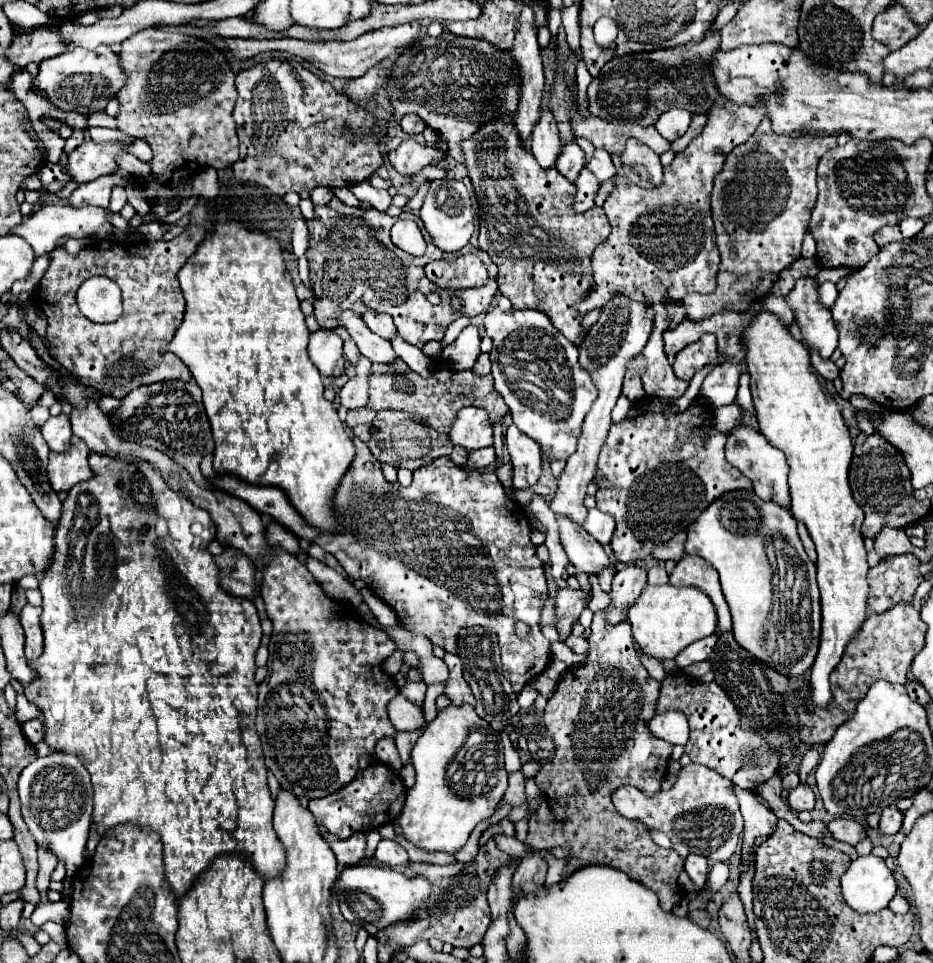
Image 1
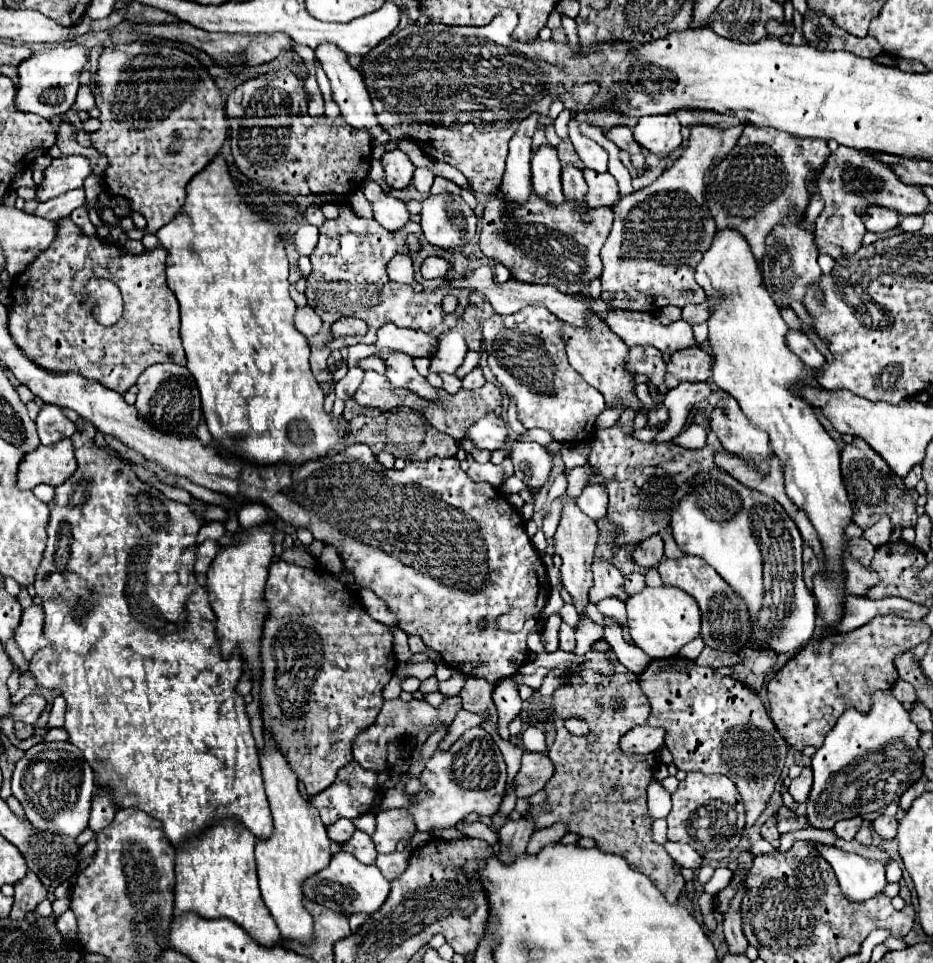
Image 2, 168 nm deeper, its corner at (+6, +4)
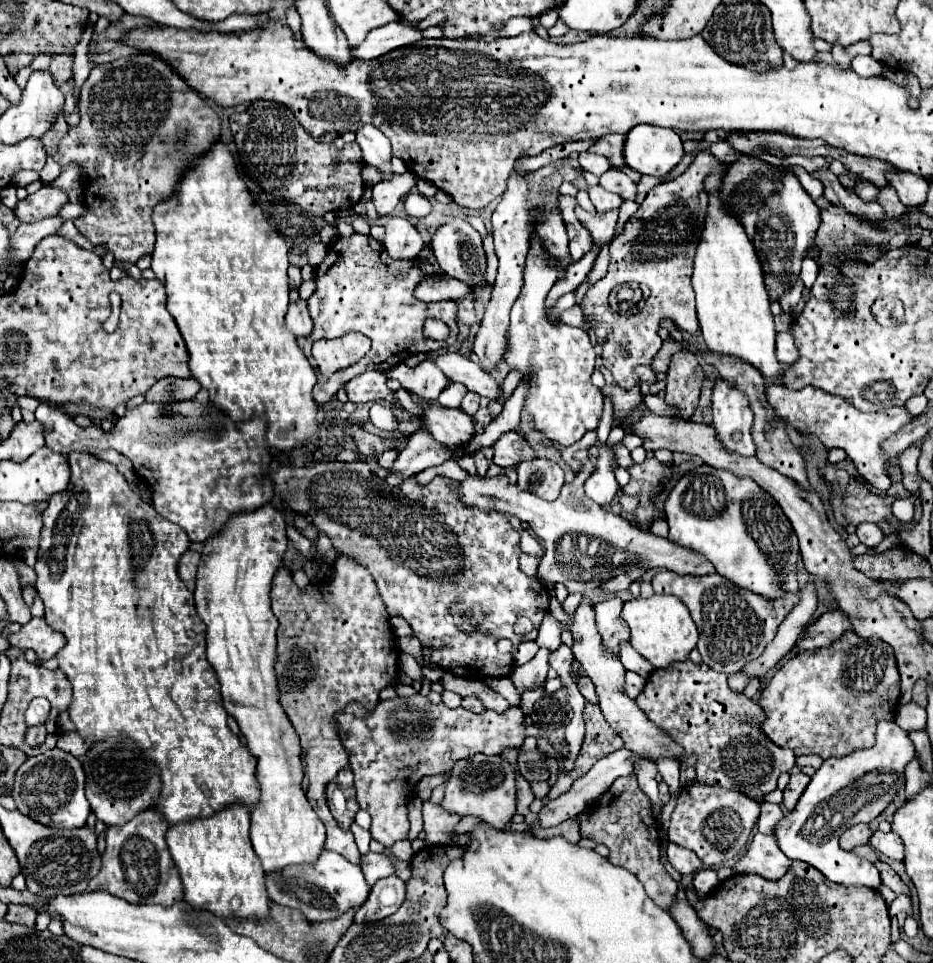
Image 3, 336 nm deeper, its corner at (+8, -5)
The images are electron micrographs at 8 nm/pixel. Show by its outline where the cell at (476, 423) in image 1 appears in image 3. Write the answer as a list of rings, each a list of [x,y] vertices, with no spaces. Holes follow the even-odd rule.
[[[507,431],[503,433],[495,443],[493,443],[493,459],[495,465],[499,467],[511,467],[515,463],[521,463],[525,459],[535,457],[533,449],[529,447],[529,443],[517,433],[517,431]]]

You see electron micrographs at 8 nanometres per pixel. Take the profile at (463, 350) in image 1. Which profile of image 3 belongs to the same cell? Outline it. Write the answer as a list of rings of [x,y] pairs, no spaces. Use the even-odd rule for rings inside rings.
[[[421,361],[415,369],[410,369],[404,362],[386,372],[388,378],[401,381],[401,385],[409,391],[417,391],[417,395],[425,399],[437,399],[439,393],[447,387],[449,379],[437,369],[431,361]]]

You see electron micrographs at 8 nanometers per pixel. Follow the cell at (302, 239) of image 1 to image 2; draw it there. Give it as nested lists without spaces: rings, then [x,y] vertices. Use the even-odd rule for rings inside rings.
[[[305,224],[297,230],[295,234],[295,246],[297,246],[297,252],[299,254],[305,254],[305,256],[311,256],[315,246],[317,246],[317,240],[319,240],[319,230],[317,226],[311,226],[311,224]]]

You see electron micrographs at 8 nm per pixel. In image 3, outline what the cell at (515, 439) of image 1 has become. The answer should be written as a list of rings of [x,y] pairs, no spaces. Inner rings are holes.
[[[533,457],[529,461],[519,463],[517,467],[519,475],[519,489],[529,491],[533,495],[539,495],[545,501],[557,499],[565,479],[563,479],[563,469],[545,457]]]

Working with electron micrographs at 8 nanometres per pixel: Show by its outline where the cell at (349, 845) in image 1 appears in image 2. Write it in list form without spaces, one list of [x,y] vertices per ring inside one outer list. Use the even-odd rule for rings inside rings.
[[[359,830],[351,836],[349,842],[345,842],[341,846],[341,850],[353,852],[357,856],[357,860],[363,864],[375,864],[375,858],[377,858],[377,850],[375,850],[371,836],[365,832],[359,832]]]

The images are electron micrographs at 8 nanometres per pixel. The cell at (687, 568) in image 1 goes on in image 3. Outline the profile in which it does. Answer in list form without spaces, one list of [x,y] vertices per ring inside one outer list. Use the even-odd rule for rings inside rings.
[[[657,571],[651,579],[651,585],[653,585],[655,593],[675,595],[687,605],[687,609],[699,629],[697,649],[701,653],[701,659],[705,665],[709,665],[721,673],[735,673],[735,671],[743,669],[749,661],[757,659],[757,655],[761,655],[761,649],[765,649],[765,643],[769,643],[769,639],[773,639],[773,635],[777,633],[777,627],[779,627],[781,619],[785,619],[785,615],[789,613],[789,607],[793,607],[793,603],[797,601],[797,595],[787,595],[785,599],[781,597],[775,601],[761,599],[761,597],[729,583],[727,579],[721,579],[721,575],[717,575],[717,573],[713,573],[713,575],[677,575],[673,571]]]

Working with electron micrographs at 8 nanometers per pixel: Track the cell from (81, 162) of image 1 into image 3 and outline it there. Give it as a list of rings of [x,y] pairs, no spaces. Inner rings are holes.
[[[43,183],[43,187],[39,191],[35,191],[33,195],[29,195],[25,201],[19,201],[15,207],[15,215],[23,221],[23,223],[31,223],[31,221],[39,221],[43,217],[49,215],[57,215],[59,209],[69,201],[67,193],[51,183]]]

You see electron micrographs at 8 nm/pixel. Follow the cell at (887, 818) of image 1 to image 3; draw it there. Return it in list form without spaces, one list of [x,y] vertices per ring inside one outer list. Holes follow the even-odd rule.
[[[875,831],[871,841],[869,841],[879,853],[883,853],[885,857],[903,861],[903,843],[901,837],[897,833],[883,833],[883,831]]]

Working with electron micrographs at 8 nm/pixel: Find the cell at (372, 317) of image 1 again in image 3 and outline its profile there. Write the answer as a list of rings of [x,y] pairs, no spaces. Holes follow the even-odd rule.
[[[427,353],[419,355],[423,359],[431,359],[451,381],[463,383],[469,391],[475,391],[483,397],[491,397],[497,401],[503,401],[499,395],[499,383],[487,375],[475,361],[471,361],[465,355],[459,353]]]

